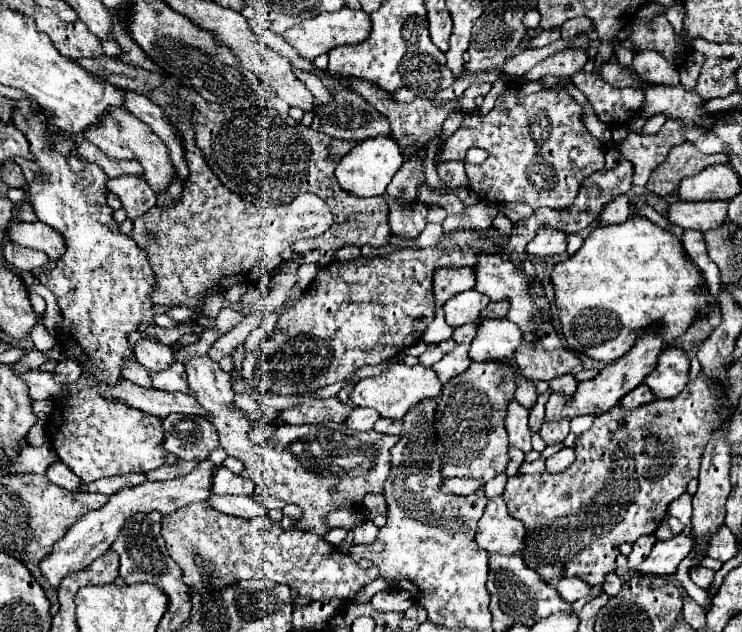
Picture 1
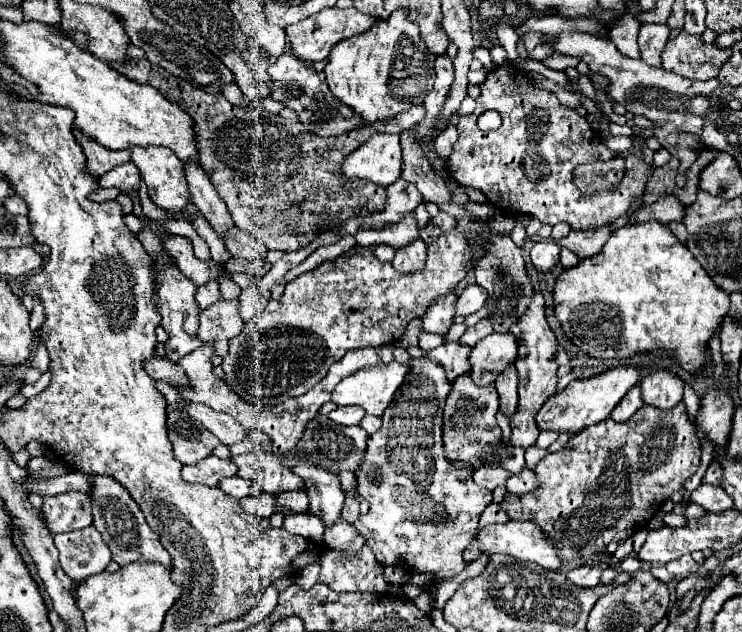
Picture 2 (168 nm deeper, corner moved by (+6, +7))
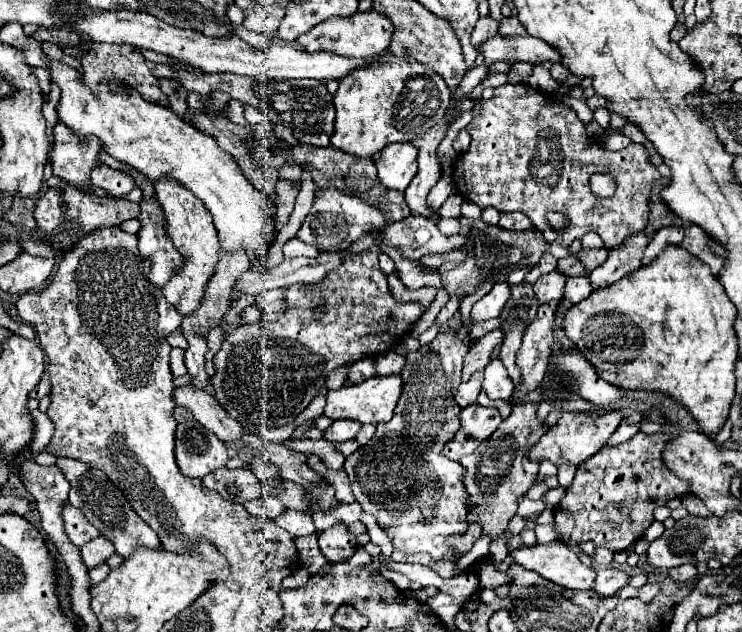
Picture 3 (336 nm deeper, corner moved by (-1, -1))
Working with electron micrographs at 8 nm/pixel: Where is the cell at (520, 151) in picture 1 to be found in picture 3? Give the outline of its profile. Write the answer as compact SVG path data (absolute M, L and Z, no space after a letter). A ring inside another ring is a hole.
M504 84L504 86L496 88L494 92L502 92L502 94L500 94L500 96L494 96L494 98L490 98L490 100L484 100L482 106L480 106L480 114L466 126L472 142L470 142L468 152L464 152L464 154L458 158L458 162L456 162L454 180L456 180L456 182L464 182L466 188L460 188L460 190L458 190L458 192L464 196L464 200L474 202L474 204L478 204L480 208L492 206L492 208L496 208L498 212L516 212L516 210L518 210L518 212L524 212L524 214L530 216L534 228L536 228L550 244L562 244L562 246L570 246L574 240L580 240L584 234L596 232L596 234L606 242L608 248L616 248L616 246L622 246L624 240L626 240L630 234L642 232L642 230L646 228L650 190L652 190L654 180L660 178L660 174L658 174L656 166L652 166L652 164L648 162L648 154L646 154L646 150L644 150L642 144L630 144L628 148L624 148L624 150L620 150L620 152L610 152L610 150L600 148L596 142L592 142L592 140L586 136L586 128L584 128L584 124L578 120L578 116L576 116L576 112L574 112L572 108L564 106L562 102L558 102L556 98L550 98L550 96L547 96L544 92L540 92L540 90L534 90L534 88L528 86L528 84ZM606 170L608 170L610 176L616 180L616 192L614 192L612 196L608 196L608 198L602 198L602 196L592 194L592 190L590 190L590 176L592 176L592 174L604 174ZM548 212L562 212L562 214L566 214L566 216L570 218L570 226L568 226L564 232L554 232L554 230L550 228L550 224L546 222L546 214L548 214Z

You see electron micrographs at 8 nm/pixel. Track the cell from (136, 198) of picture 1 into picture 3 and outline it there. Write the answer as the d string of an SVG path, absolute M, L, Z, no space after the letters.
M96 166L90 174L90 180L94 186L110 192L112 196L124 196L128 194L136 184L134 184L134 178L122 170L114 170L114 168L108 168L108 166Z

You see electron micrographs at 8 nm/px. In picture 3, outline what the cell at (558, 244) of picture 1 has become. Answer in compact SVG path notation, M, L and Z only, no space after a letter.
M550 272L550 274L542 276L534 284L534 294L536 294L536 298L538 298L540 304L552 302L552 300L560 300L562 292L564 292L564 284L566 284L566 278L562 274Z

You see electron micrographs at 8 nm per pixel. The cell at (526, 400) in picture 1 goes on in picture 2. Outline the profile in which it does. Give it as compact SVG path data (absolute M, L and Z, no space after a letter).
M493 332L479 340L469 354L471 378L479 384L491 384L517 358L517 340L511 332Z

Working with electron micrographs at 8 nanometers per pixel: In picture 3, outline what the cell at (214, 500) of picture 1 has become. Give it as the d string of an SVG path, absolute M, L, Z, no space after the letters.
M286 510L284 514L280 514L280 518L276 518L274 522L276 526L284 528L286 532L290 532L292 536L308 536L314 534L314 522L312 522L312 514L308 512L294 512L294 510Z

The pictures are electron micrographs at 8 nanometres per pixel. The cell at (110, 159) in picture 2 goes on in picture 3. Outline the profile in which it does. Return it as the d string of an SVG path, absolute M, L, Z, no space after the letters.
M58 120L54 126L54 148L48 154L48 162L52 164L52 174L72 182L74 186L84 186L94 190L100 190L88 182L88 174L92 172L92 166L98 166L96 154L102 152L96 138L80 138L74 134L64 122Z

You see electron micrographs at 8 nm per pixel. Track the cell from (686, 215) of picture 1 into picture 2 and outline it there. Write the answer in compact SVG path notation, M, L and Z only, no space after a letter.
M665 196L659 198L655 204L643 206L639 208L631 222L641 222L641 220L657 220L661 224L669 224L669 222L681 222L685 218L685 204L681 204L677 198L673 196Z

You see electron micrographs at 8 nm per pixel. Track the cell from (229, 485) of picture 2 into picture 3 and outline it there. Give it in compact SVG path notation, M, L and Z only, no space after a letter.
M266 496L266 498L262 498L262 500L246 502L244 508L246 508L252 516L264 518L264 520L268 520L268 522L272 522L276 516L280 516L280 514L286 510L286 506L284 506L278 498L274 498L274 496Z

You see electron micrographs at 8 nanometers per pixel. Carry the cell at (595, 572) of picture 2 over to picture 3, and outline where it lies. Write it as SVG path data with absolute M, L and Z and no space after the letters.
M600 568L598 576L596 576L596 586L592 588L598 594L604 596L614 596L620 588L624 588L628 584L630 576L624 570L616 570L616 568Z

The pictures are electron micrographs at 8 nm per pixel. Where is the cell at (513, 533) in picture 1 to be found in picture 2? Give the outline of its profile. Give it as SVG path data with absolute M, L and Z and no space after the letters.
M507 520L505 524L487 524L479 530L477 542L483 554L509 554L517 560L531 560L549 570L561 566L551 542L541 534L541 528L535 522Z

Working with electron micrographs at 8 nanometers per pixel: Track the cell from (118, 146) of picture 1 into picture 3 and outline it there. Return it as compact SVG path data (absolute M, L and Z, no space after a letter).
M164 182L164 186L154 186L154 188L156 188L156 200L160 202L164 214L168 216L168 236L172 238L174 248L184 258L182 268L172 274L172 278L166 282L162 292L164 298L176 308L180 316L190 316L202 306L206 286L220 260L218 256L220 244L216 242L216 228L212 226L212 214L208 214L208 210L204 210L204 204L196 202L196 198L188 194L188 190L172 186L172 182Z

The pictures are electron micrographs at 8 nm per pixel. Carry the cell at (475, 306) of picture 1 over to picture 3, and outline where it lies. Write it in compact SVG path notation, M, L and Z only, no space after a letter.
M496 282L494 288L472 306L472 316L476 318L476 322L498 318L508 298L510 298L510 286L506 282Z

